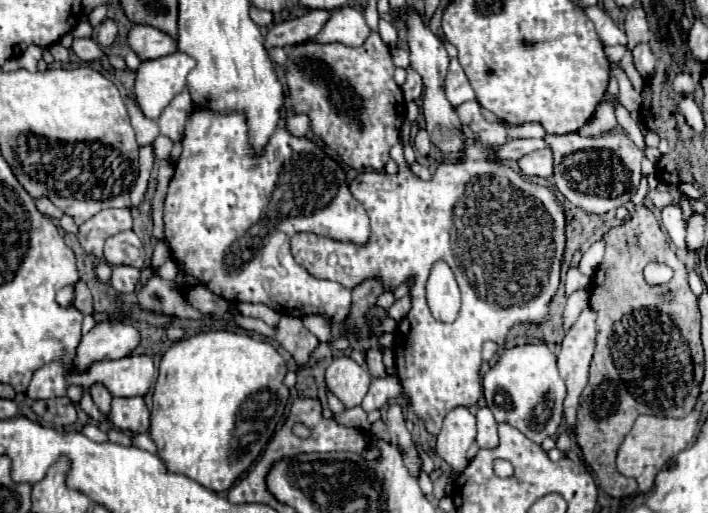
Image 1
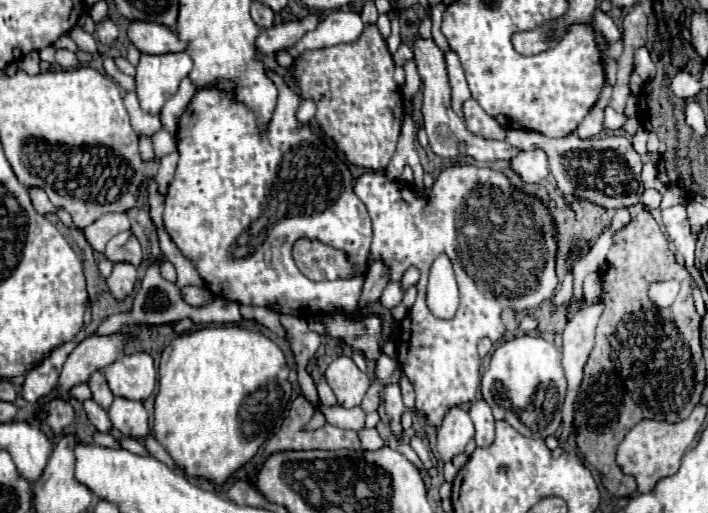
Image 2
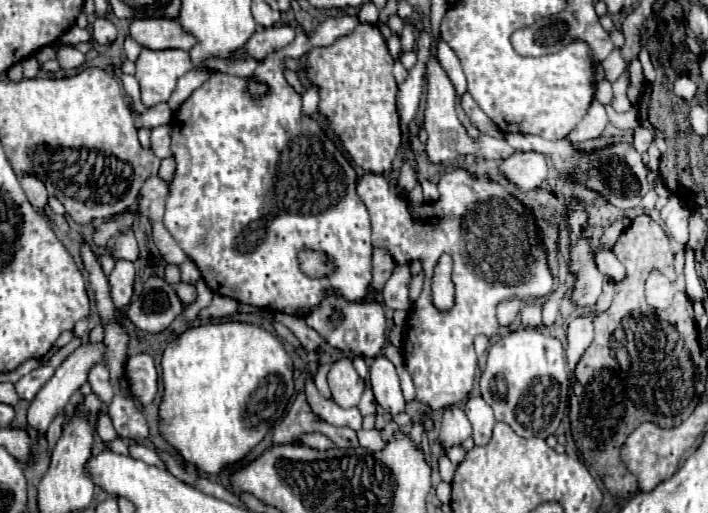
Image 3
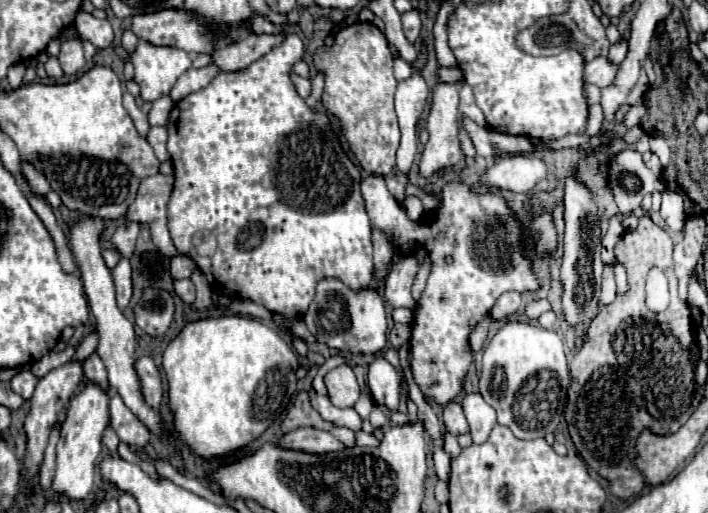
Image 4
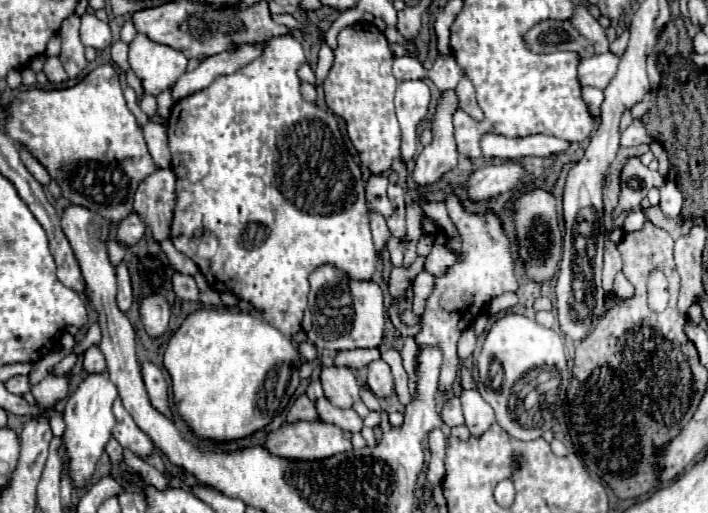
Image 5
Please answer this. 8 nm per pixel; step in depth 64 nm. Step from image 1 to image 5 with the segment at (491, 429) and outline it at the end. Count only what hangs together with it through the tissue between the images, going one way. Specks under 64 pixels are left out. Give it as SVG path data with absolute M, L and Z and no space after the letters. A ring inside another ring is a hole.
M464 390L460 394L460 400L462 400L462 410L468 430L472 432L472 436L482 436L496 422L492 408L484 402L478 390Z

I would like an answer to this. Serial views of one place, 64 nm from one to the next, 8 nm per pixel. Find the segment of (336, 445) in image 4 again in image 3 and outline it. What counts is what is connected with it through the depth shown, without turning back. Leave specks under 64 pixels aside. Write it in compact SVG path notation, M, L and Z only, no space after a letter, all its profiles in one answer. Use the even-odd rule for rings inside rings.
M306 434L302 436L302 444L304 446L310 446L310 448L316 448L316 450L326 450L326 448L332 448L334 444L322 436L322 434Z

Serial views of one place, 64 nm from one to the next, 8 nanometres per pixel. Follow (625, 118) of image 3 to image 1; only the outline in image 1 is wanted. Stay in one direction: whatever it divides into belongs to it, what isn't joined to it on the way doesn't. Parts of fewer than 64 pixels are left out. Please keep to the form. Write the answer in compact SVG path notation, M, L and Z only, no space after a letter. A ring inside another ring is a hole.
M602 102L594 114L594 118L580 128L580 134L582 136L600 136L604 132L612 132L616 128L616 116L614 116L614 110L608 102Z

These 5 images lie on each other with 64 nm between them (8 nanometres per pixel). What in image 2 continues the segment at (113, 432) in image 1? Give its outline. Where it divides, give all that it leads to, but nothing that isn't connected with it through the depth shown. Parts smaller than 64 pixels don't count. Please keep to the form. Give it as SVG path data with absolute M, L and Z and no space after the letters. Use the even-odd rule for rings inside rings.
M120 438L118 444L120 444L122 448L126 448L126 450L130 450L130 452L134 452L134 454L144 454L144 456L148 454L146 448L144 448L136 438Z

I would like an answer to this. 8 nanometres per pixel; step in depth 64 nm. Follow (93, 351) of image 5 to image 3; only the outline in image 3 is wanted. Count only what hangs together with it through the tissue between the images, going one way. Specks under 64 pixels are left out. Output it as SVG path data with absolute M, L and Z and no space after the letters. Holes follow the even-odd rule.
M98 364L90 370L88 384L92 386L92 392L100 398L100 402L110 404L110 400L114 396L114 388L110 384L110 374L108 374L108 368L104 364Z

